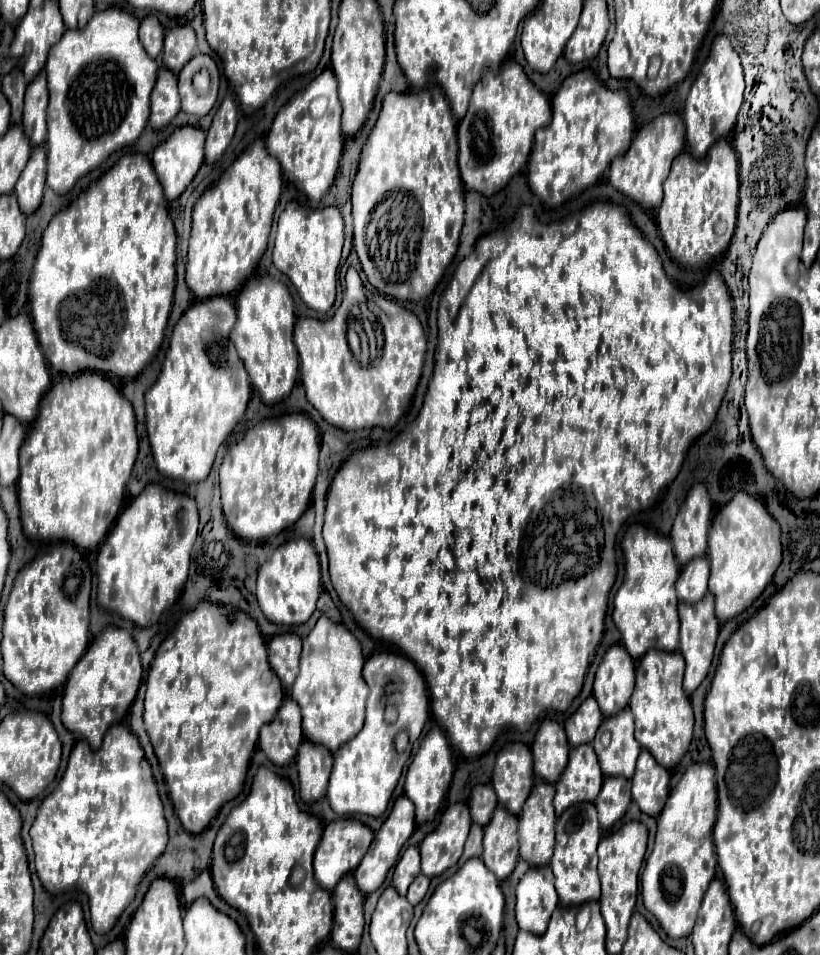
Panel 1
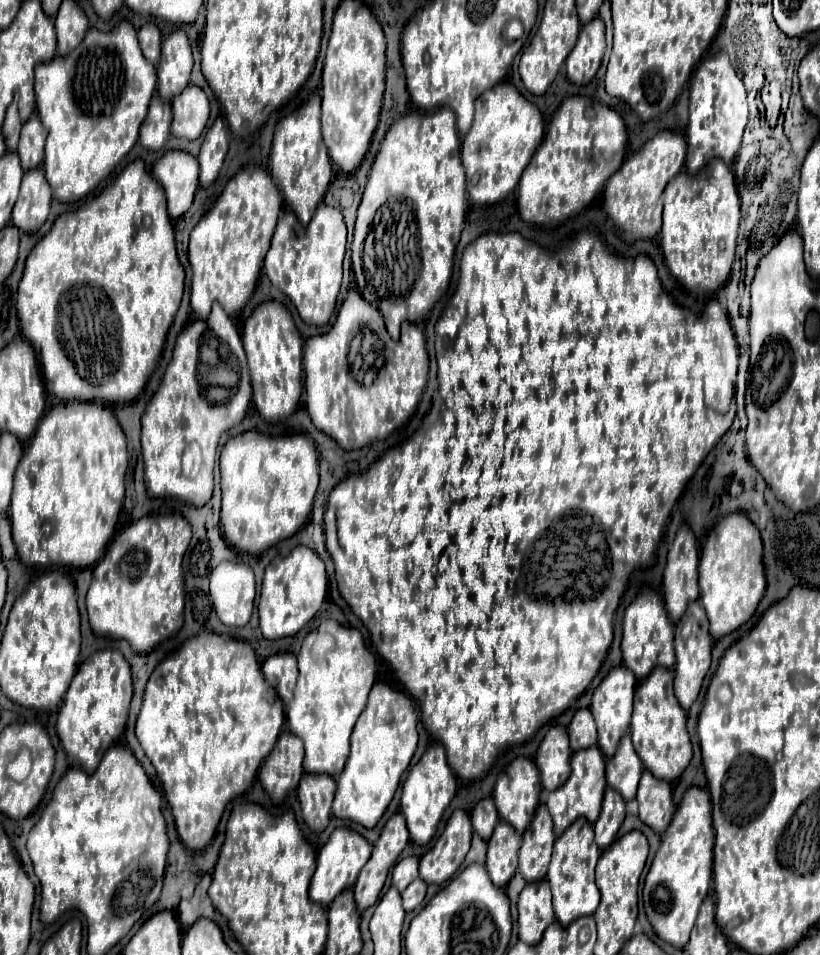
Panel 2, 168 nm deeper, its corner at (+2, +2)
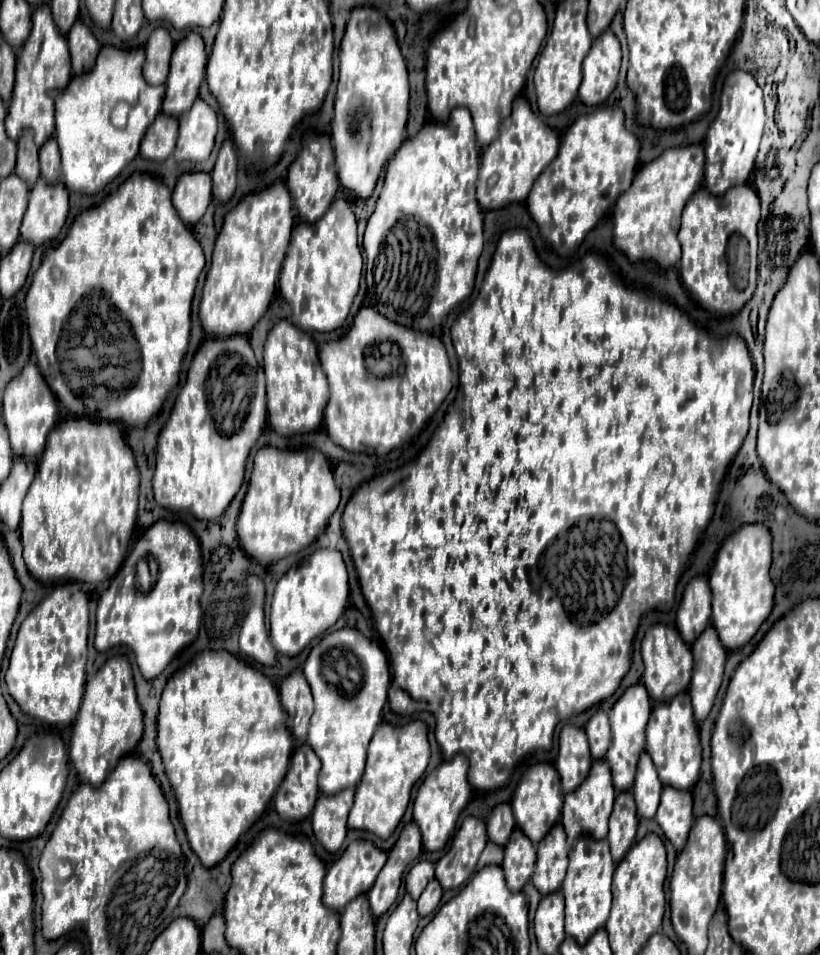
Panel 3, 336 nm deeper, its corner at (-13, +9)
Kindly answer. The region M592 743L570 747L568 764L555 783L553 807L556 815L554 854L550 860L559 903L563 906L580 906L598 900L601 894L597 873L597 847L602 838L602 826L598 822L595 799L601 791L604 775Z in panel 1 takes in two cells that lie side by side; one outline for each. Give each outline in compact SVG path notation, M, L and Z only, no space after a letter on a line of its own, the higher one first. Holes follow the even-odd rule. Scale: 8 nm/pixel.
M592 743L570 747L567 767L554 784L556 815L576 802L594 802L601 791L604 775L593 748Z
M576 802L558 815L554 854L550 860L559 903L563 906L580 906L598 900L601 894L597 873L597 847L602 838L602 826L598 822L598 810L594 802Z

